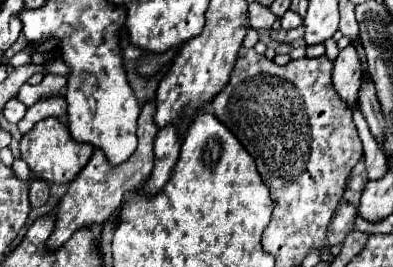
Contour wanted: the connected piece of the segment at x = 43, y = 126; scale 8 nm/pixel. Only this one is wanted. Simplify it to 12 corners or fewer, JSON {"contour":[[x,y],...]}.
{"contour":[[57,117],[21,139],[31,175],[71,183],[93,147],[75,143]]}

